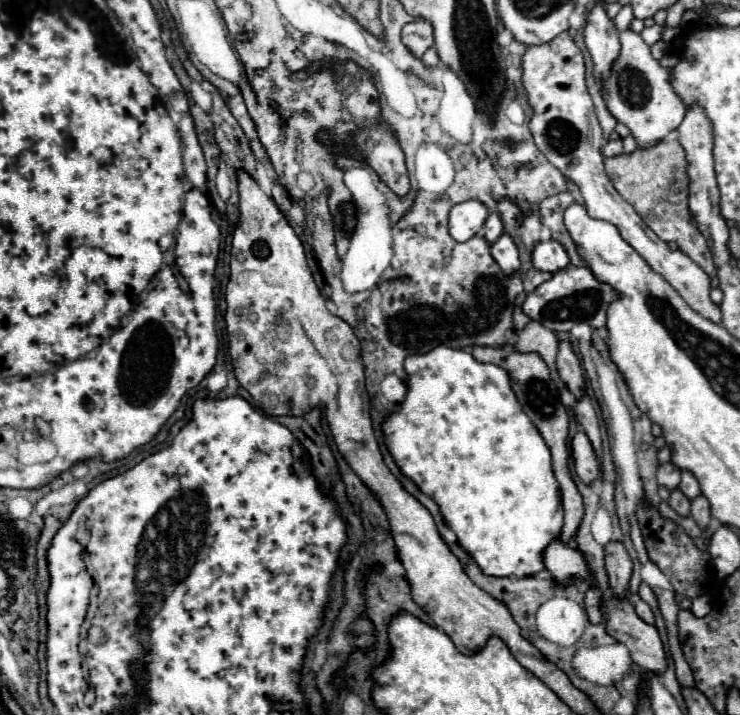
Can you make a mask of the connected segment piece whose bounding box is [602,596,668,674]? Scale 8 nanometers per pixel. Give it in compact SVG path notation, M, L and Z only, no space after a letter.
M612 596L604 598L602 604L604 616L606 616L606 630L610 636L614 636L618 642L626 644L630 650L630 656L634 658L634 662L646 670L646 672L654 672L654 674L662 674L668 668L668 658L666 658L666 650L660 638L660 632L656 626L642 622L642 618L638 618L634 606L628 600L614 600Z

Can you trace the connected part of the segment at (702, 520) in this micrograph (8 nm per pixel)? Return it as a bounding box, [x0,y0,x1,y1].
[692,496,710,528]

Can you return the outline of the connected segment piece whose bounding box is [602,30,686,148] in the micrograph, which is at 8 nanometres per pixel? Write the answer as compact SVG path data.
M622 30L620 44L622 50L614 60L610 76L602 80L602 92L610 114L632 130L632 136L636 138L640 148L646 148L676 130L686 116L686 108L668 82L670 70L662 68L658 60L652 58L650 48L640 38L640 34L632 30Z

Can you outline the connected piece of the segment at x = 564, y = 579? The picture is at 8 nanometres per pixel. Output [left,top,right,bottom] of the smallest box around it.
[544,540,594,584]

